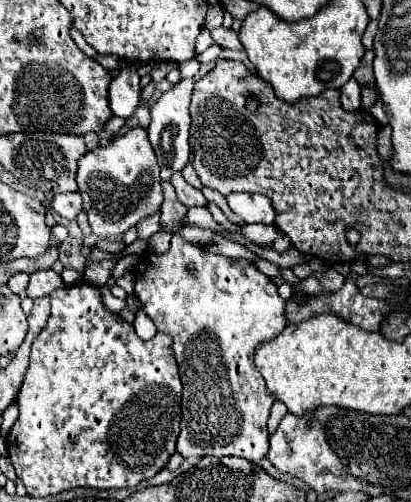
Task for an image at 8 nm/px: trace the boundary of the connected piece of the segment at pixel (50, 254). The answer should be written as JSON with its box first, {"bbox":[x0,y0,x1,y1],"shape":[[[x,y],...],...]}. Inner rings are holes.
{"bbox":[31,247,57,269],"shape":[[[49,247],[43,255],[31,259],[31,261],[35,263],[37,269],[49,269],[49,267],[53,267],[53,263],[57,261],[57,247]]]}

